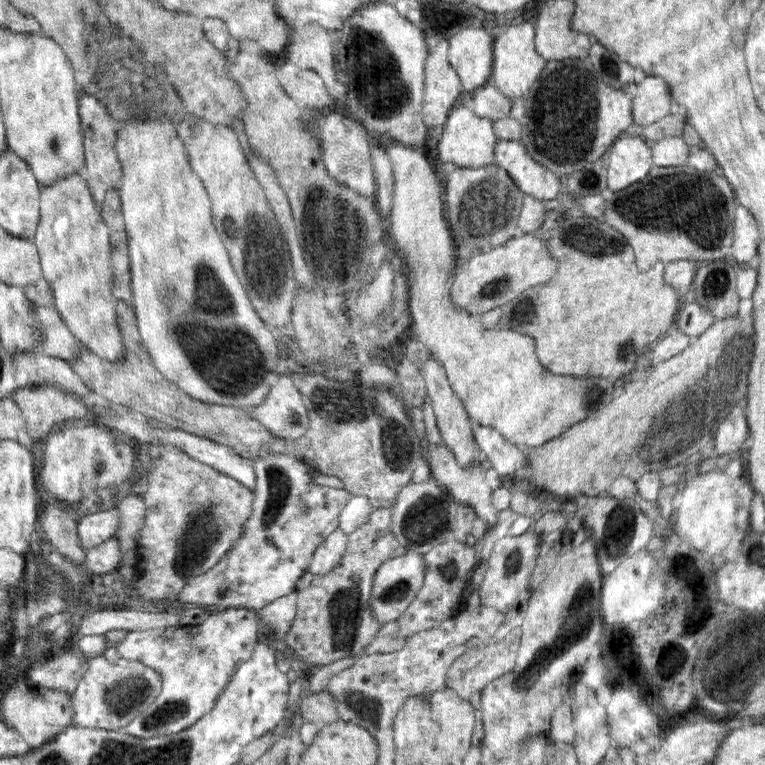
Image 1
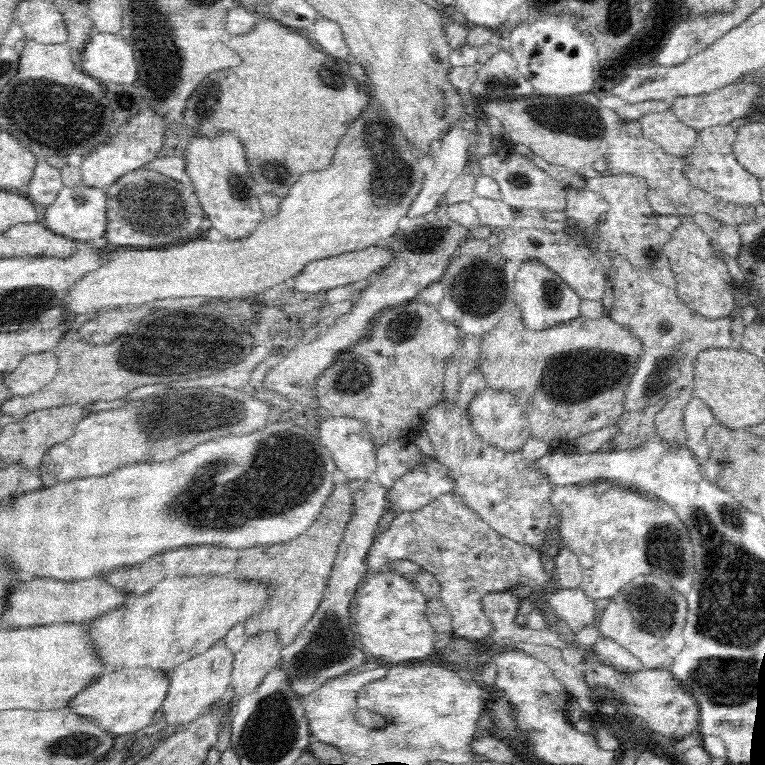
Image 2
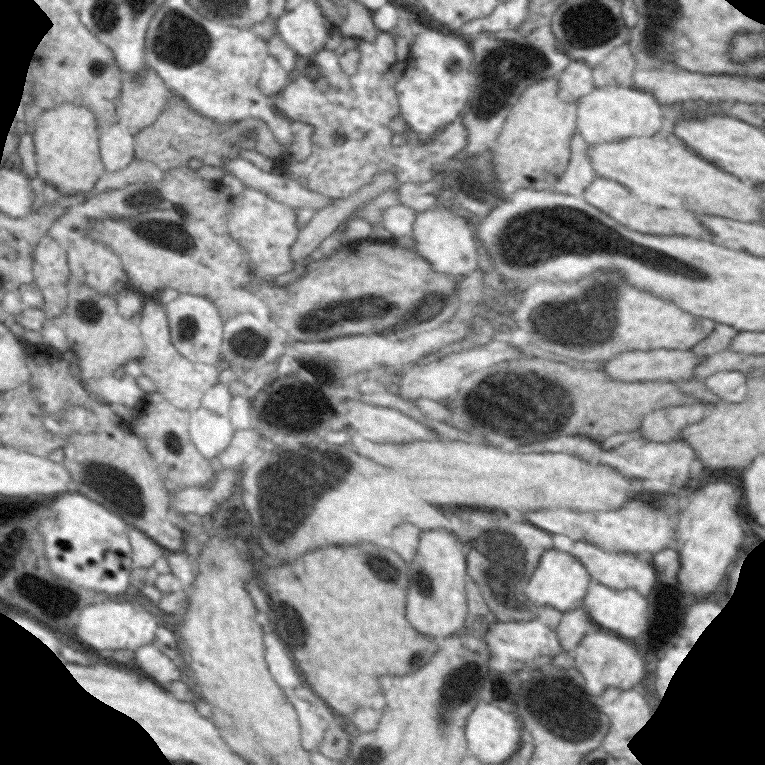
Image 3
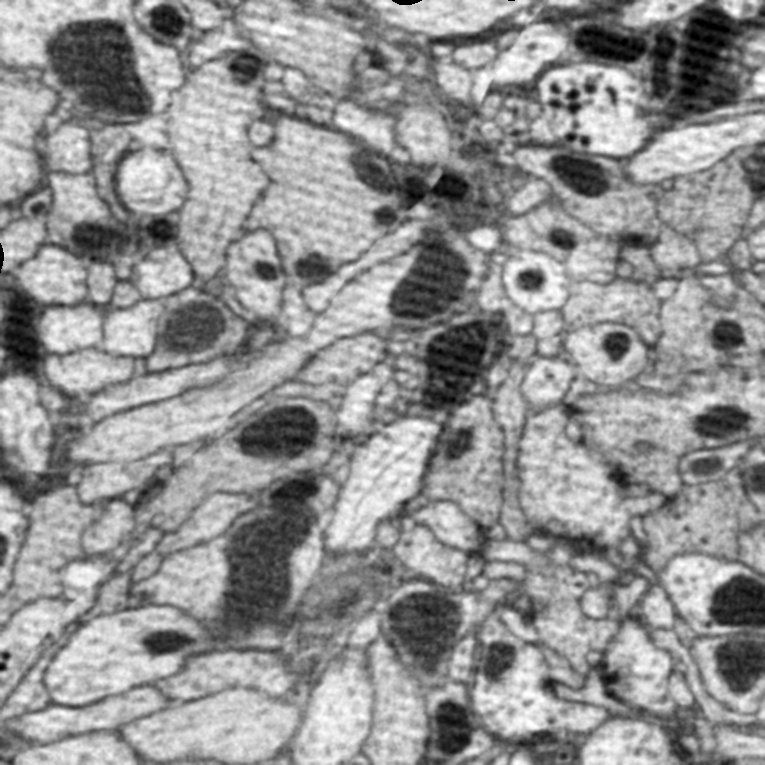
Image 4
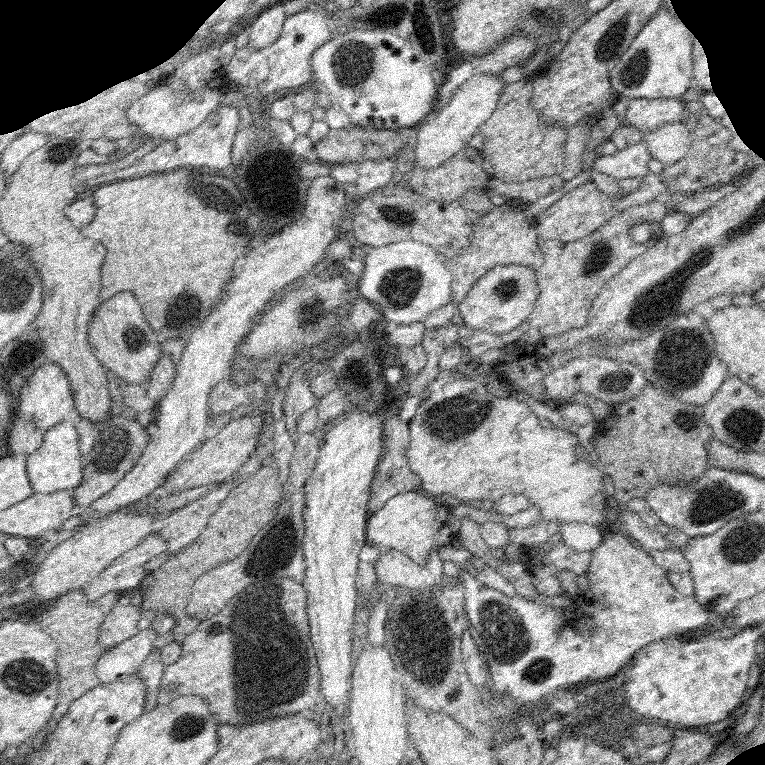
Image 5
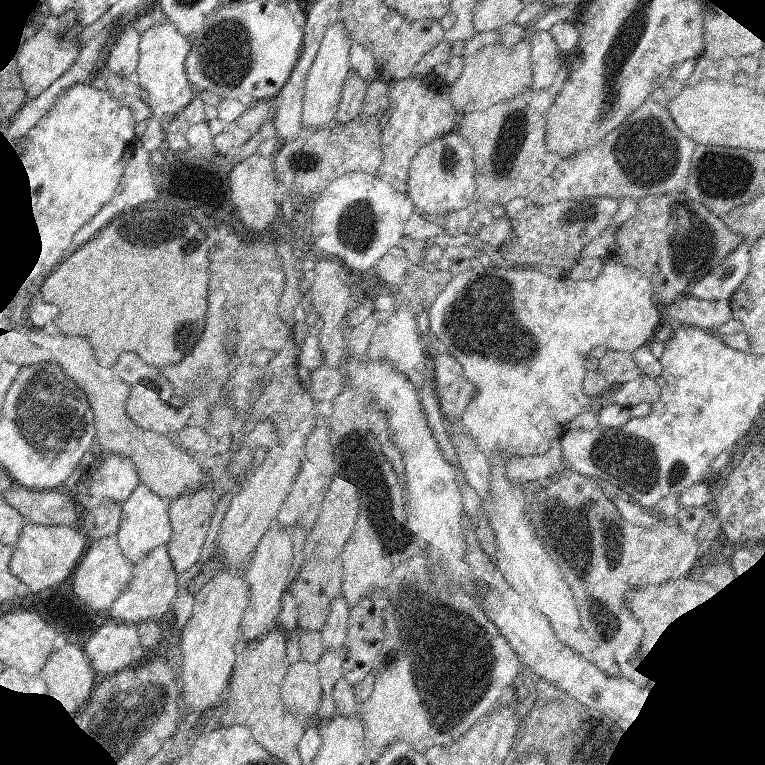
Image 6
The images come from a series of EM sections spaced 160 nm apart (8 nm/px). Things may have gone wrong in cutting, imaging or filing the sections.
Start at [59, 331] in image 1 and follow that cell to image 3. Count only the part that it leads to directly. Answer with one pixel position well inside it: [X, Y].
[576, 79]

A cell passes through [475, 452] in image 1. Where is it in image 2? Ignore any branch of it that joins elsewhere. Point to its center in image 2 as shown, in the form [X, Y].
[323, 275]

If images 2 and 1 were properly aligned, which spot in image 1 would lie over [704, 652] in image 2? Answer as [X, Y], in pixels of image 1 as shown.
[84, 751]

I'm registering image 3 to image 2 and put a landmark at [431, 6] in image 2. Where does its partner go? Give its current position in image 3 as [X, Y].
[179, 638]

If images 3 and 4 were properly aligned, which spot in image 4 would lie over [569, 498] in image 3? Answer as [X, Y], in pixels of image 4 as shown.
[161, 410]

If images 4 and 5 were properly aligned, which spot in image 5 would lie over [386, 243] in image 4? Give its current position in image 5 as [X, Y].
[243, 290]

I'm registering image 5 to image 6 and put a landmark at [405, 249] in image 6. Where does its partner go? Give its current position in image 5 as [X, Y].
[430, 335]

